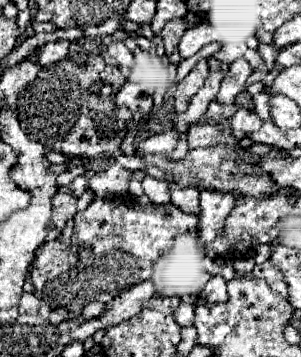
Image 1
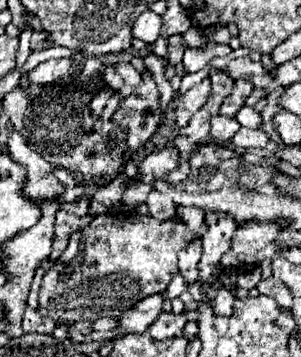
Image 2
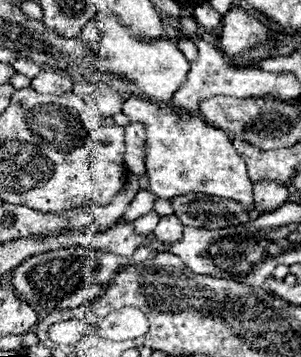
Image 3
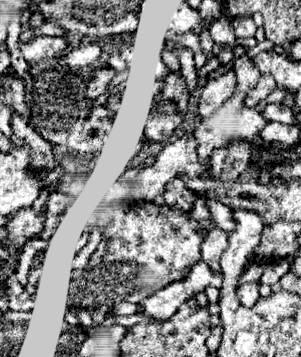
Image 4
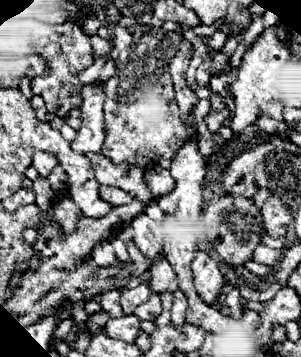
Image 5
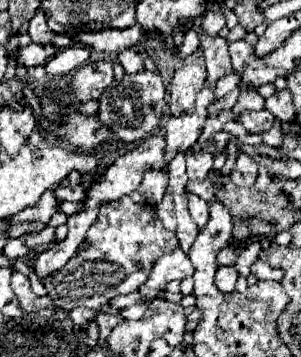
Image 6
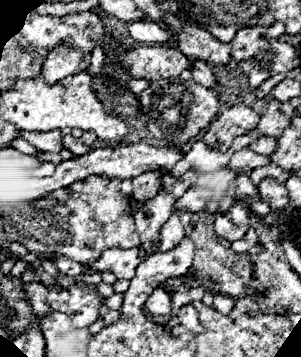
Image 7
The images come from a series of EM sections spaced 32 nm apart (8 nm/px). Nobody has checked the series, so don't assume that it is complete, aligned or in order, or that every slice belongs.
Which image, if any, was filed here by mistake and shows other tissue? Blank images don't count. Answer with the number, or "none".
3

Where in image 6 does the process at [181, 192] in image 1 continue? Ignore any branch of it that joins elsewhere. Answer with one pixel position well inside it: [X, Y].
[199, 209]

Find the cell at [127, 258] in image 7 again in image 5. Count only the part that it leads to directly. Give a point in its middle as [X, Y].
[89, 139]

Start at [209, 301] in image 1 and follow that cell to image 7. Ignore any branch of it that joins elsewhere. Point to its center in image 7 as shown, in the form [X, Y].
[158, 303]

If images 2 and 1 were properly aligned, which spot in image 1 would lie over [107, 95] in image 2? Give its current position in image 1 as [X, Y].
[103, 78]

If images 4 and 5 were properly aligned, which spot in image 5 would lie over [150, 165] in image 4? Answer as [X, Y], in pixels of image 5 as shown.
[199, 182]

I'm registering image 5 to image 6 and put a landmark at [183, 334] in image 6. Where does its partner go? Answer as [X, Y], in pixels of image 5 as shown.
[36, 96]

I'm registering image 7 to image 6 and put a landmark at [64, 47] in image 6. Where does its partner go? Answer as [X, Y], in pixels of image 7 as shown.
[155, 21]

